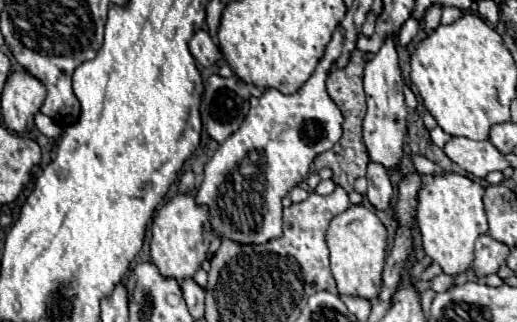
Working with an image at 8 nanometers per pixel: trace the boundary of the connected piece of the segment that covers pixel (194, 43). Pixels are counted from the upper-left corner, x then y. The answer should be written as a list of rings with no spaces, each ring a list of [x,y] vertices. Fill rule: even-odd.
[[[199,29],[199,31],[191,37],[191,41],[189,41],[189,51],[191,51],[191,55],[193,55],[203,67],[211,67],[211,65],[221,57],[221,53],[219,53],[219,49],[215,47],[215,43],[211,41],[209,33],[203,31],[203,29]]]

